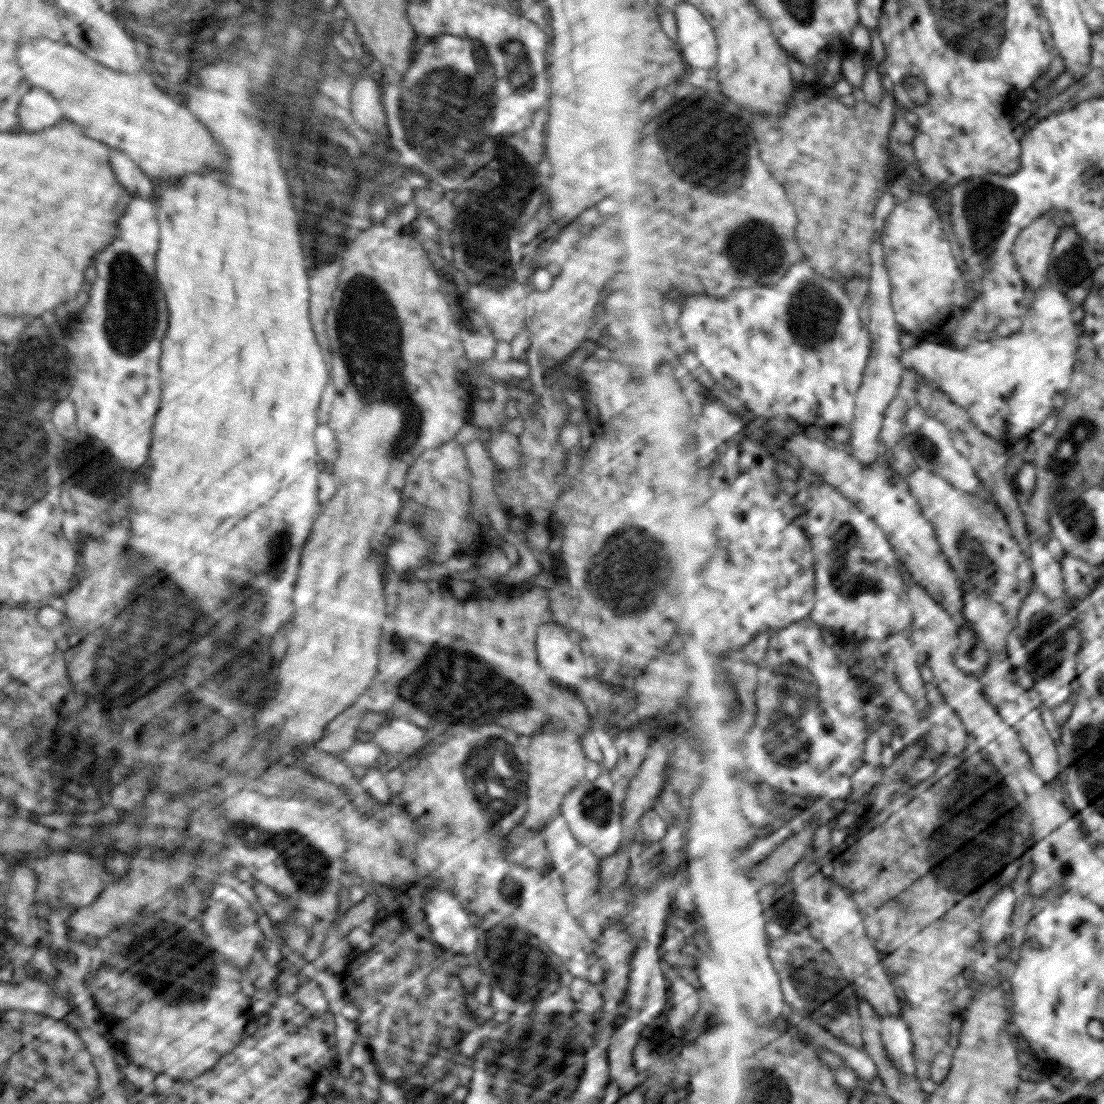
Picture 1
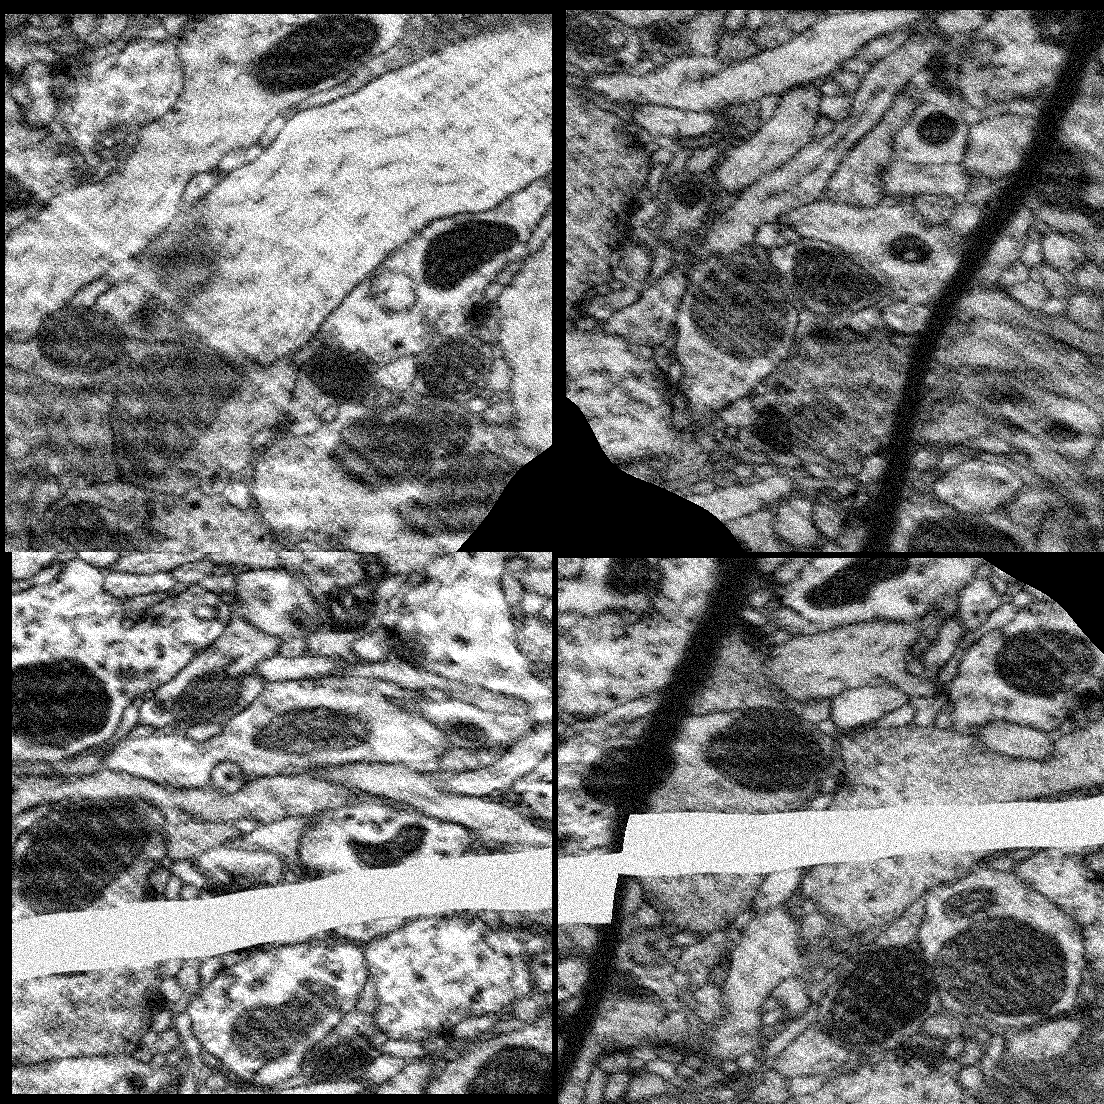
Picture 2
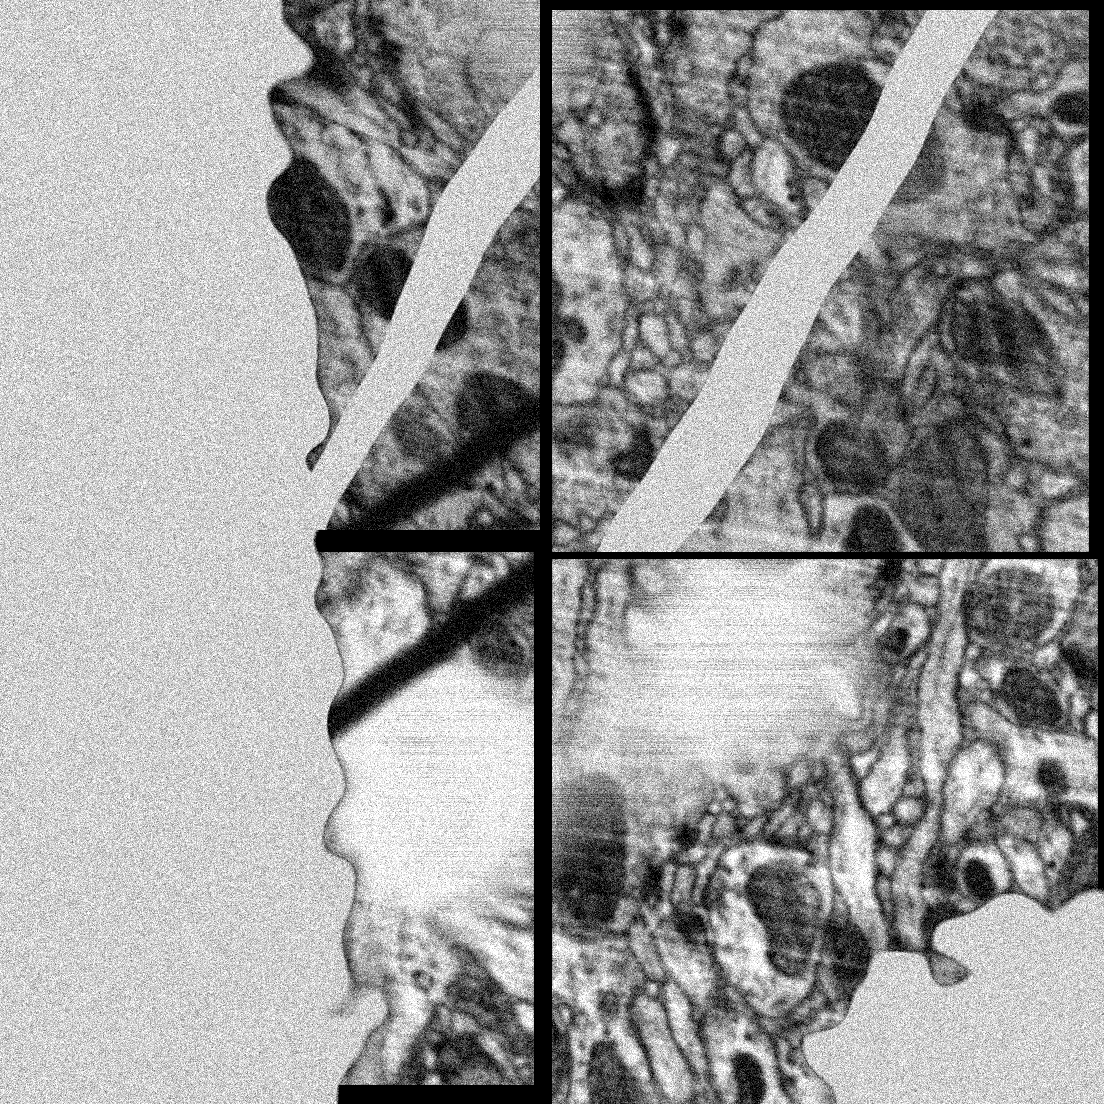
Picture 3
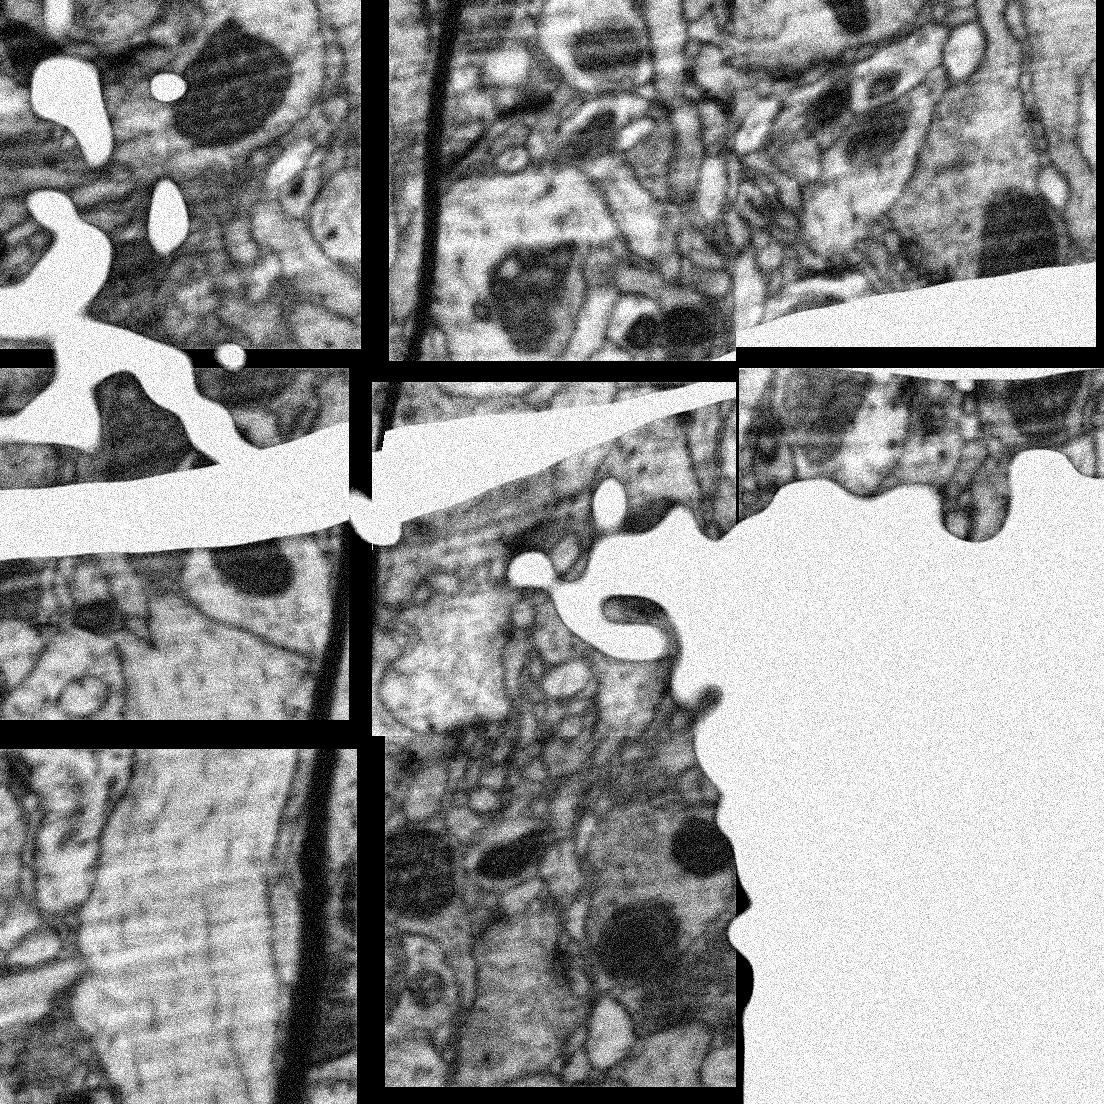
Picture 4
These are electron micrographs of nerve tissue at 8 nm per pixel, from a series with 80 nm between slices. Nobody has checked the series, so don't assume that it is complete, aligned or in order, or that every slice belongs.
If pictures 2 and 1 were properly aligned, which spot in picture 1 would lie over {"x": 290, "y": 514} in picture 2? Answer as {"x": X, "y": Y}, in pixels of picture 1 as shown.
{"x": 0, "y": 582}

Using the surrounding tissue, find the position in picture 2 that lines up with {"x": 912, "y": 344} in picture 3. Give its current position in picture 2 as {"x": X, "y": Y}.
{"x": 40, "y": 467}

